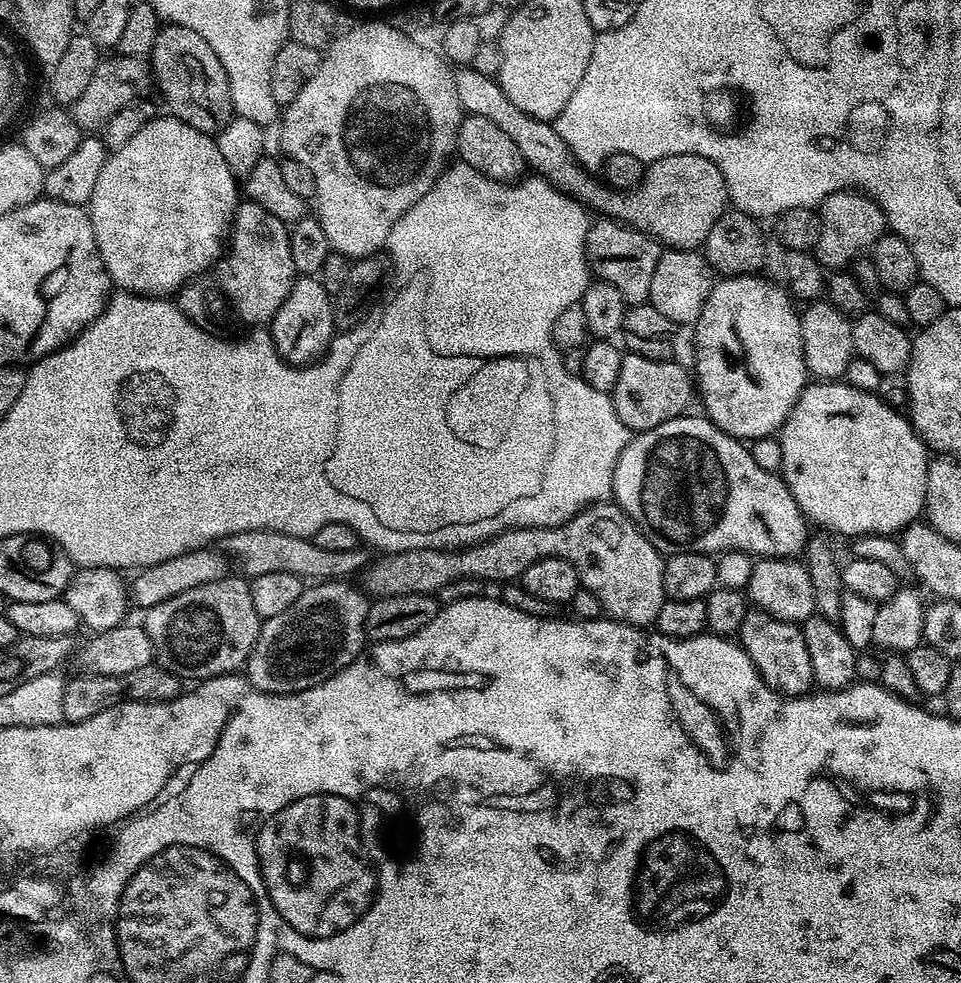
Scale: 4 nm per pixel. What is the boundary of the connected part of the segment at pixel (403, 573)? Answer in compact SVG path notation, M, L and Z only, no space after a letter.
M601 502L599 504L589 504L580 509L576 515L572 516L566 522L555 524L552 528L509 528L506 532L500 532L496 536L489 536L486 540L481 540L479 544L469 544L459 550L445 550L442 548L409 548L407 550L397 551L395 554L388 554L381 564L376 565L372 573L371 570L367 573L368 580L372 583L372 588L376 591L377 597L382 596L397 596L398 594L422 594L427 592L429 594L440 594L443 588L448 588L451 584L456 584L459 580L508 580L504 582L519 581L520 576L526 570L526 566L534 566L534 562L539 560L546 560L550 558L565 560L576 572L576 578L579 587L590 590L590 594L594 594L594 598L600 603L601 609L611 619L620 620L623 624L635 624L637 626L652 626L655 625L658 618L658 610L662 610L664 601L666 599L664 594L664 587L662 586L662 574L664 573L665 557L646 537L637 530L631 518L629 518L620 505L615 502Z

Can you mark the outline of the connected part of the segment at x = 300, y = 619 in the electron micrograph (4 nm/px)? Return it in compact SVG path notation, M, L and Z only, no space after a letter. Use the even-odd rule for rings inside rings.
M316 582L305 587L302 598L290 606L290 610L278 614L278 618L270 618L260 625L260 633L256 645L248 655L246 679L263 692L276 692L281 696L287 692L310 690L319 684L325 684L334 674L338 674L350 662L354 662L366 648L364 623L368 613L369 597L364 597L348 582Z

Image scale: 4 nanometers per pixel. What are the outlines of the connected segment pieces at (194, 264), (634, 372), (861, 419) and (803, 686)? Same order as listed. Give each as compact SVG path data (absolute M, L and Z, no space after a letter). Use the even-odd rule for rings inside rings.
M175 114L158 118L144 134L121 156L111 157L102 170L102 178L98 178L98 186L94 186L94 194L90 194L90 202L86 209L86 219L90 238L94 242L94 250L98 254L98 262L102 262L102 270L106 274L106 282L113 293L125 297L143 298L147 301L159 301L175 304L188 295L198 284L211 281L222 271L237 250L241 222L244 221L246 205L244 205L246 185L238 178L238 170L234 170L234 162L230 162L225 145L219 140L210 138L194 126L190 126Z
M629 351L622 362L622 374L618 374L616 388L610 395L618 418L622 418L629 430L637 433L685 415L692 394L694 398L694 380L689 369L671 358L652 359Z
M812 382L805 387L798 397L796 405L790 410L784 424L778 431L778 439L781 444L781 464L779 471L782 473L784 485L790 490L794 502L800 507L801 512L809 521L821 524L840 536L855 538L860 536L886 536L903 533L909 524L917 523L924 511L924 499L926 498L926 474L930 463L930 452L923 440L916 434L907 415L899 416L888 404L883 404L872 392L863 392L852 384L845 382Z
M748 610L740 622L738 643L754 662L754 666L760 671L761 678L768 683L769 688L783 690L788 694L804 694L811 689L808 687L813 687L810 656L806 654L800 624L779 620L759 610Z

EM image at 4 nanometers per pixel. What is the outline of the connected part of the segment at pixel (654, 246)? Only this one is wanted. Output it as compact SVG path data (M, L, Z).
M594 222L585 240L585 255L593 275L631 307L647 303L650 285L662 259L660 251L662 246L655 238L633 226L619 227L611 222Z

